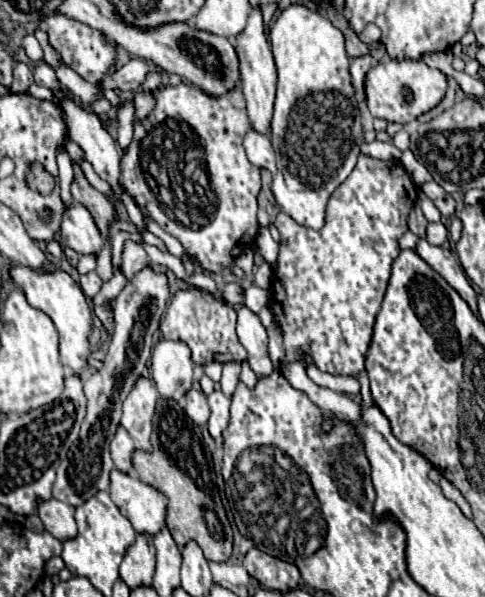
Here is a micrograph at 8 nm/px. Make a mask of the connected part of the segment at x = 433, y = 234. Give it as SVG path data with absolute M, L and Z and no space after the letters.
M428 223L426 241L430 245L444 245L448 241L448 229L442 223Z

